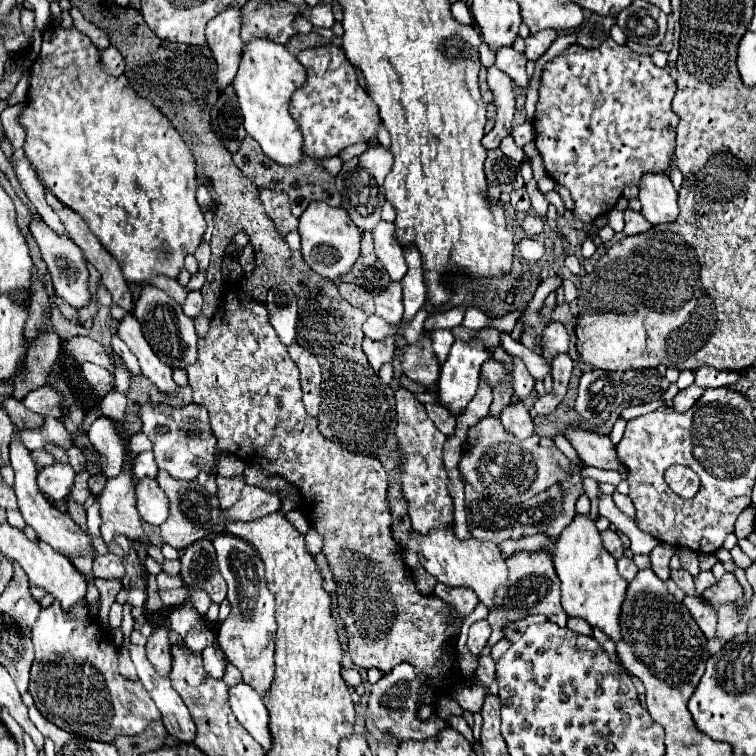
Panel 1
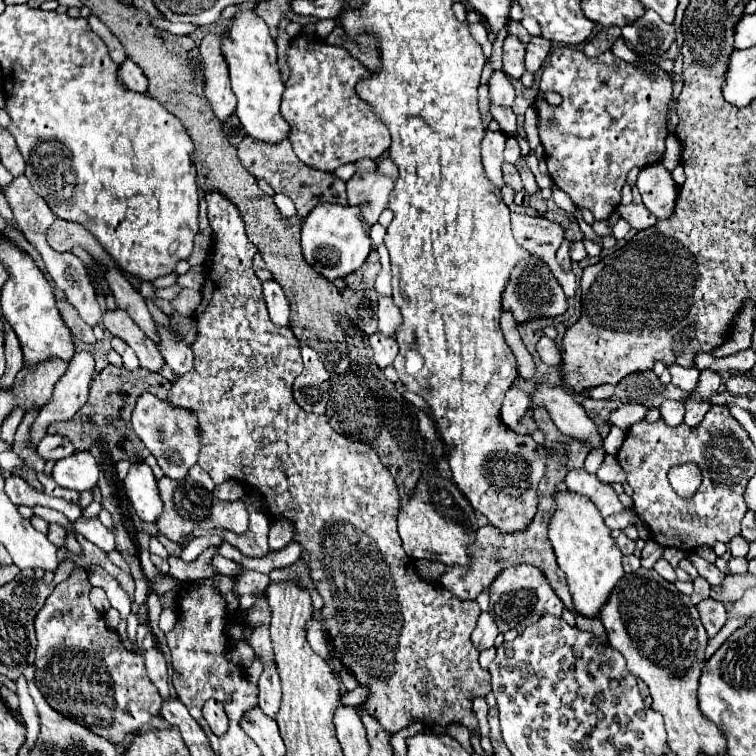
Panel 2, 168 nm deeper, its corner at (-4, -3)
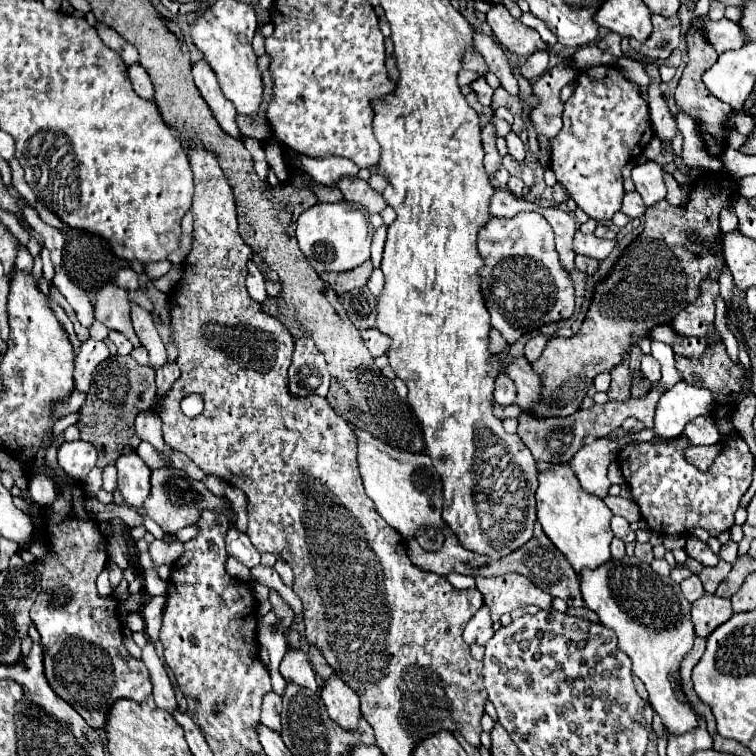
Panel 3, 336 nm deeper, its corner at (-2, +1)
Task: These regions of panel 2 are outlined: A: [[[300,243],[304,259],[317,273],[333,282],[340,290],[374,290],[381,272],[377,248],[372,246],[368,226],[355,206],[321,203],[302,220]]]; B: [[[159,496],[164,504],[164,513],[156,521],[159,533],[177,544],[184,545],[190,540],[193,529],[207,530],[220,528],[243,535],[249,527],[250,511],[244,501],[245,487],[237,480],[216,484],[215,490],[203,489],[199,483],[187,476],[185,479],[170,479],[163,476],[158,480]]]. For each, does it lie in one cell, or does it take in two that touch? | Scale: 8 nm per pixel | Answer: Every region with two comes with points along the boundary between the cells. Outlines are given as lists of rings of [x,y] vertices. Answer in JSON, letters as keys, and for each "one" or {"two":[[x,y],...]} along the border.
{"A":{"two":[[373,247],[360,266],[332,281]]},"B":{"two":[[211,493],[222,499],[242,499]]}}

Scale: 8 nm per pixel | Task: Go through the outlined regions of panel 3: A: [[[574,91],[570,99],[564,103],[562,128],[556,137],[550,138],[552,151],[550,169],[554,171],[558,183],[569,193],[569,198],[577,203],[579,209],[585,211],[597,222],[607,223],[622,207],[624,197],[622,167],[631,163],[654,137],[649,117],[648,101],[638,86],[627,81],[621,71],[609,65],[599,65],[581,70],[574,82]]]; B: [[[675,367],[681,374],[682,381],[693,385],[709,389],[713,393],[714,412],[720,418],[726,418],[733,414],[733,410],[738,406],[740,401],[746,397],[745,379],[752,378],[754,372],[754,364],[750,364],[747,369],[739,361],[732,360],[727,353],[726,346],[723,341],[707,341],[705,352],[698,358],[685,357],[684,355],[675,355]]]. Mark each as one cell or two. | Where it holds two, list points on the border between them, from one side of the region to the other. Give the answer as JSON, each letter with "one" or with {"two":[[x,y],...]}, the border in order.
{"A":"one","B":"one"}

